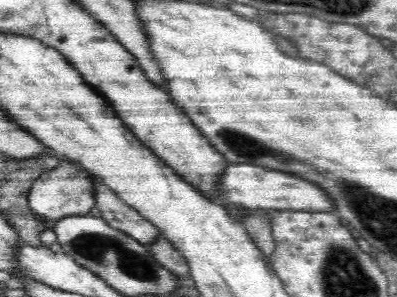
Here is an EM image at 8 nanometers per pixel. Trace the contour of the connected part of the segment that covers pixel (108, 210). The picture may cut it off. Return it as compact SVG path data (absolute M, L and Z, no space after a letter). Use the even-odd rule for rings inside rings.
M94 180L94 186L97 186L96 194L94 194L95 207L100 210L101 217L112 228L129 234L146 246L160 238L160 230L146 220L141 212L126 204L117 192L99 183L99 180Z

